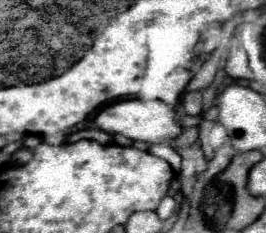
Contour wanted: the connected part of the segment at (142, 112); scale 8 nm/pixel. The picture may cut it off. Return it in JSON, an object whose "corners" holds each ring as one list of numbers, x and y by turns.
{"corners":[[124,99,104,107,92,119,92,127,100,131,108,131,108,133,120,133,132,141,144,141,144,143,160,143,182,131,180,125,174,121,172,107,168,107,162,101,142,101,142,99]]}

